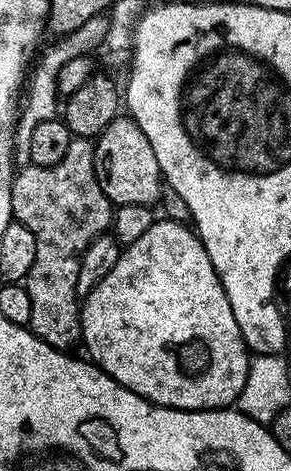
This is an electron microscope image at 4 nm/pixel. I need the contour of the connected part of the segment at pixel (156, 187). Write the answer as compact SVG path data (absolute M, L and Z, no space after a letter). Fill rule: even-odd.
M117 115L94 141L94 171L98 175L98 187L112 200L113 206L126 203L155 206L160 199L162 174L150 139L142 135L142 127L131 116Z

